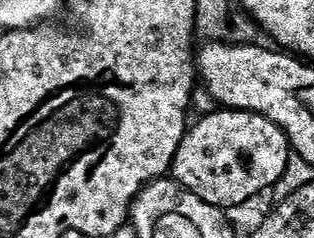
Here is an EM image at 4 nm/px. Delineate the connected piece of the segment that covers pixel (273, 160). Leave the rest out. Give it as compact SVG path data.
M216 110L205 116L197 125L190 127L181 139L179 150L173 159L172 179L183 185L188 192L195 194L203 202L222 210L237 208L248 200L256 198L260 192L268 190L272 184L281 180L281 175L289 168L291 149L285 131L275 122L263 118L254 112L238 112L236 110Z

